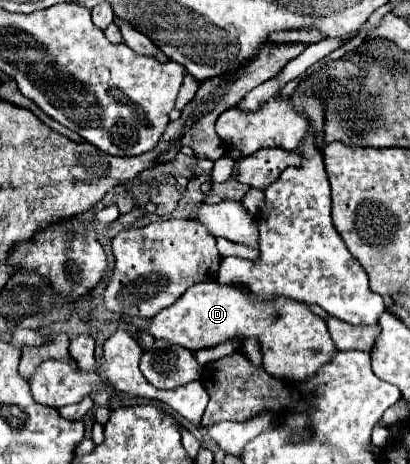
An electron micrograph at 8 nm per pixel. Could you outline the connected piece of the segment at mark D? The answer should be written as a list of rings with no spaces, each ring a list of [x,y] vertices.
[[[207,281],[187,289],[179,301],[151,317],[147,325],[137,327],[129,323],[125,327],[133,337],[145,331],[155,339],[183,345],[193,353],[219,345],[225,341],[225,337],[233,337],[233,333],[245,333],[245,339],[259,337],[263,347],[263,367],[281,381],[303,381],[325,365],[325,361],[329,361],[337,349],[329,337],[325,321],[315,317],[305,303],[275,301],[275,311],[279,313],[277,317],[273,317],[273,305],[269,305],[269,309],[261,313],[261,309],[257,309],[257,305],[253,305],[253,301],[241,293],[241,289],[229,289],[217,281]]]

